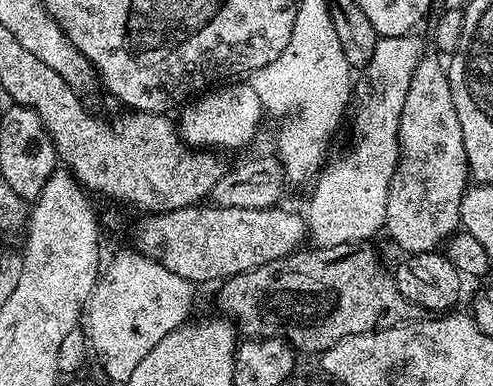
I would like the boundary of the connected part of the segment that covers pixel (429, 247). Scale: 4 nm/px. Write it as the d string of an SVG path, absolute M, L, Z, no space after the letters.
M432 56L421 57L411 78L410 90L407 91L399 119L399 148L399 165L391 179L390 190L387 191L384 230L405 253L433 251L447 241L461 225L461 200L469 187L470 173L461 123L458 121L457 111L454 110L448 72L445 65Z

